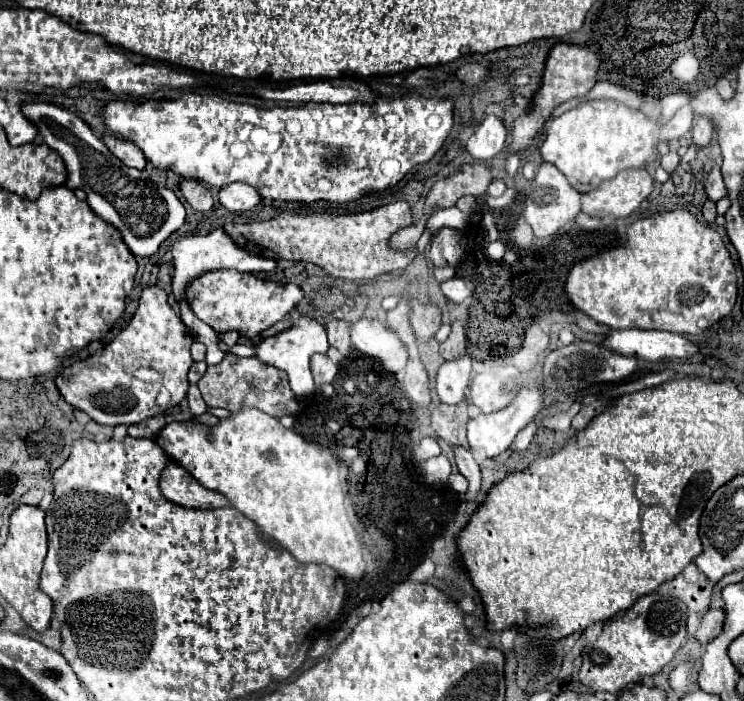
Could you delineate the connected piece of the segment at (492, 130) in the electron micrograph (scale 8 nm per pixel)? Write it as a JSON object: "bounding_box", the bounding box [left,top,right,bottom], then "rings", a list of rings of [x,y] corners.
{"bounding_box":[467,115,507,161],"rings":[[[487,115],[479,123],[477,131],[469,137],[467,151],[477,161],[491,161],[503,151],[505,141],[507,141],[507,127],[503,125],[503,121],[497,119],[495,115]]]}

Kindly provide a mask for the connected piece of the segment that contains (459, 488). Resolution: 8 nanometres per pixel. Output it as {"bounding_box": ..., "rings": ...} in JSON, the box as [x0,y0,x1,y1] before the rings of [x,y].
{"bounding_box":[448,472,468,493],"rings":[[[458,472],[450,474],[448,484],[459,493],[465,493],[468,489],[467,480]]]}

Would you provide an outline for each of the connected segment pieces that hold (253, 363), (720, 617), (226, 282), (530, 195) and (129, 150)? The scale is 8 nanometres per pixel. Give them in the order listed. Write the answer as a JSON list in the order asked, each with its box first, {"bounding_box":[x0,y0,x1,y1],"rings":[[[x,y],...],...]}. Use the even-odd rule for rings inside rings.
[{"bounding_box":[197,353,299,417],"rings":[[[227,353],[221,363],[207,367],[205,375],[201,377],[197,385],[207,407],[223,407],[231,413],[235,413],[241,407],[255,407],[255,409],[265,411],[271,417],[295,415],[299,411],[299,403],[297,403],[295,393],[289,387],[287,373],[271,365],[265,365],[255,357],[247,359],[247,357]]]},{"bounding_box":[695,607,725,643],"rings":[[[721,607],[709,609],[709,611],[701,617],[701,625],[699,625],[699,629],[695,631],[695,639],[697,639],[699,643],[709,643],[713,637],[717,637],[717,635],[721,633],[723,621],[725,621],[725,613],[723,613]]]},{"bounding_box":[185,271,303,339],"rings":[[[209,271],[193,279],[185,289],[185,299],[193,313],[213,327],[219,335],[227,331],[239,331],[245,339],[255,339],[261,331],[269,329],[285,317],[303,297],[303,291],[295,283],[273,283],[257,279],[239,271]]]},{"bounding_box":[525,163,581,237],"rings":[[[541,163],[537,169],[535,179],[531,181],[531,187],[525,193],[525,219],[531,225],[533,233],[537,237],[549,237],[555,231],[559,231],[567,221],[573,221],[575,215],[581,211],[581,193],[575,191],[567,177],[563,173],[559,173],[557,167]]]},{"bounding_box":[103,135,147,171],"rings":[[[103,135],[103,143],[107,145],[107,149],[127,167],[135,167],[139,171],[145,169],[147,165],[147,159],[145,155],[141,153],[141,149],[137,149],[137,145],[125,141],[125,139],[119,139],[115,135]]]}]

